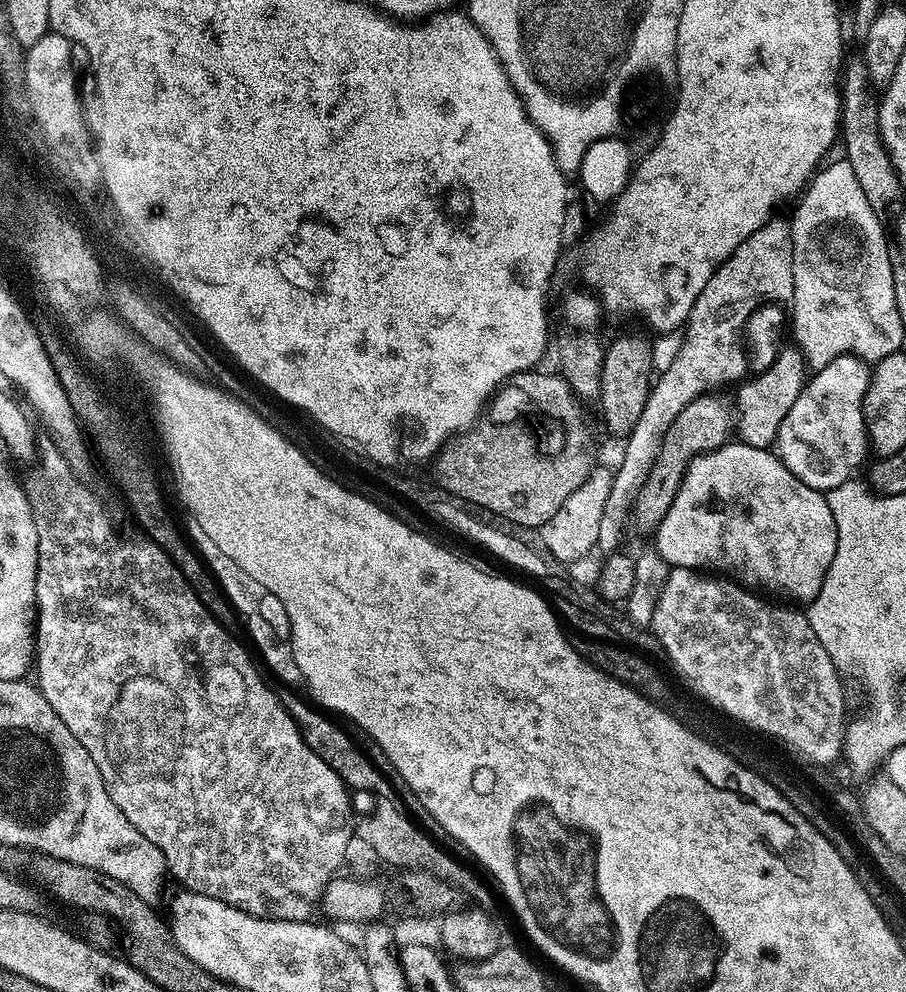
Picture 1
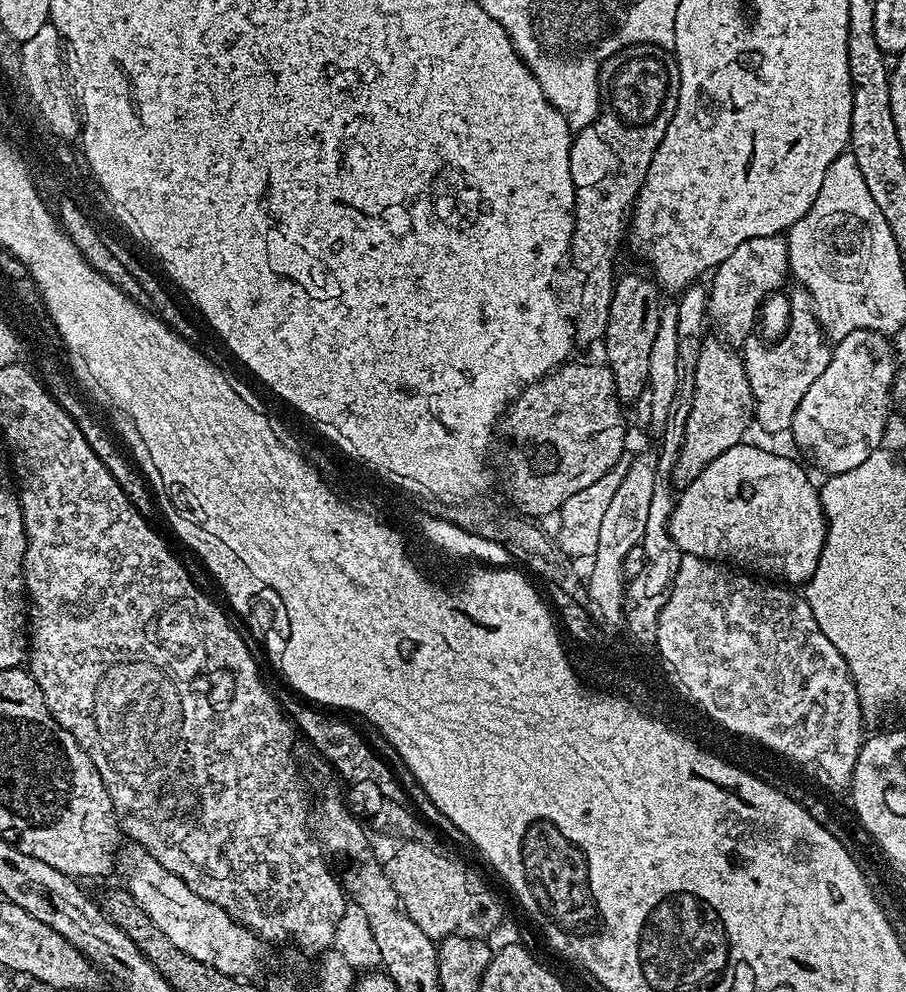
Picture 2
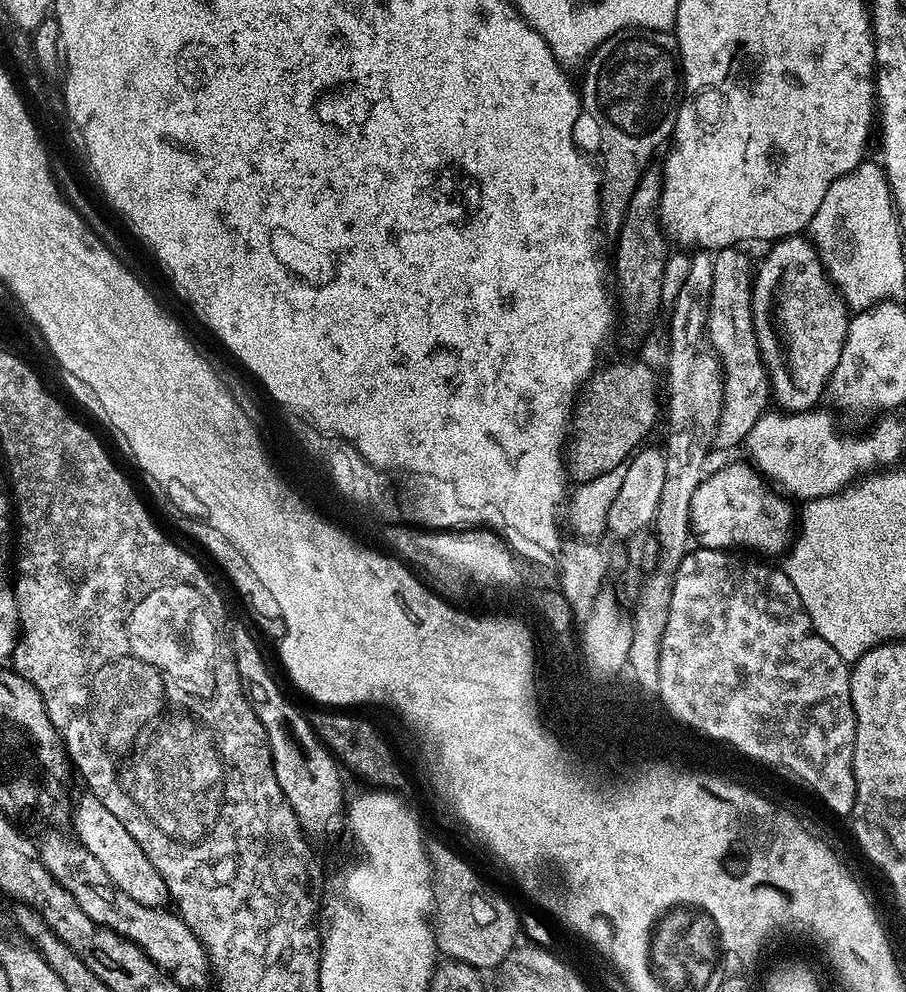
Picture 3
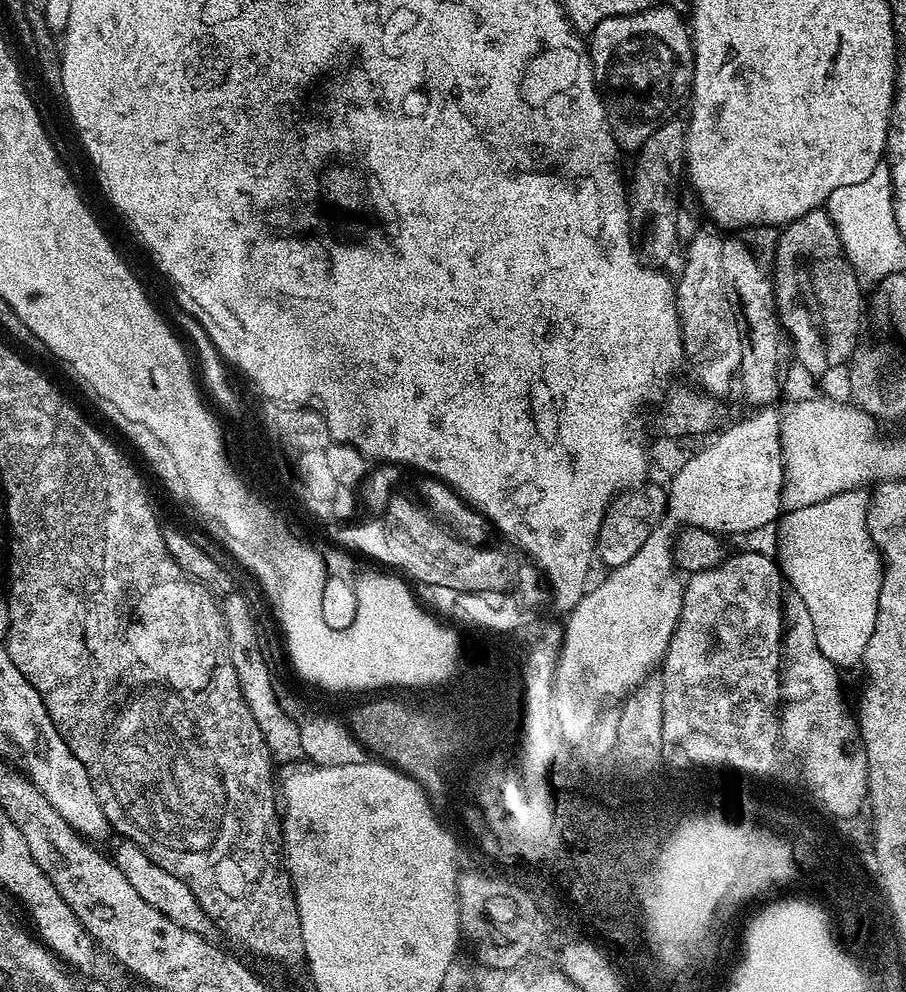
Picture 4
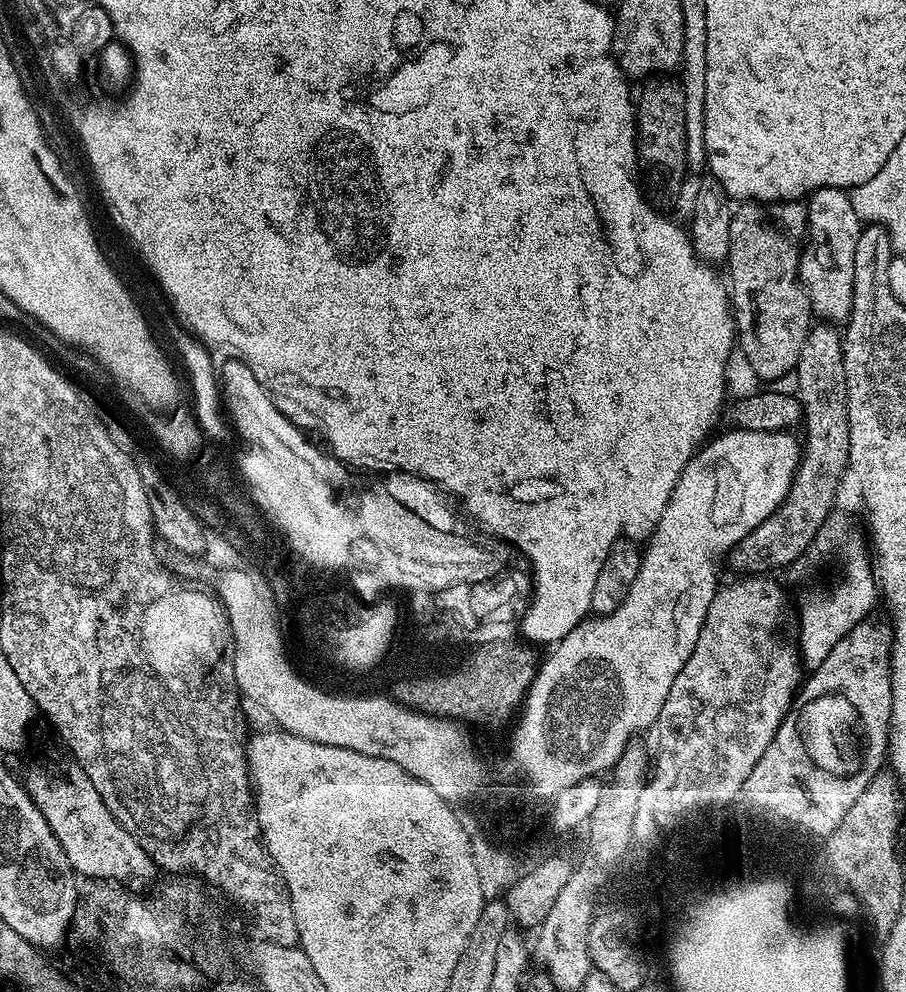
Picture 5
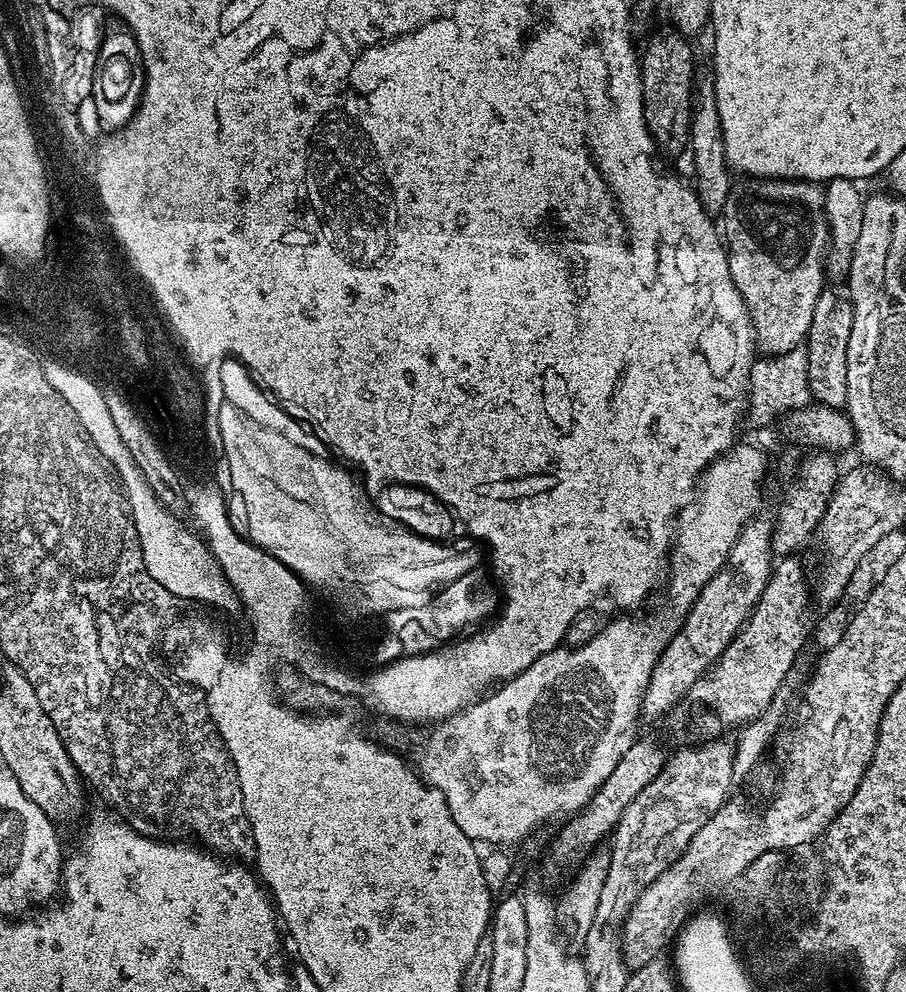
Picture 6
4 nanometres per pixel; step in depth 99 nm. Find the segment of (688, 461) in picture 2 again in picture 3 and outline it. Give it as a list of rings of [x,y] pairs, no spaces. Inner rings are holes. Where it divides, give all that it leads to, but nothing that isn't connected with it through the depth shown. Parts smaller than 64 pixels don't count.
[[[740,246],[722,248],[712,256],[714,286],[708,307],[708,341],[724,367],[724,401],[714,437],[715,447],[720,448],[743,445],[758,418],[769,411],[772,400],[772,384],[768,380],[768,368],[760,353],[752,317],[754,260],[752,264],[744,251]]]

